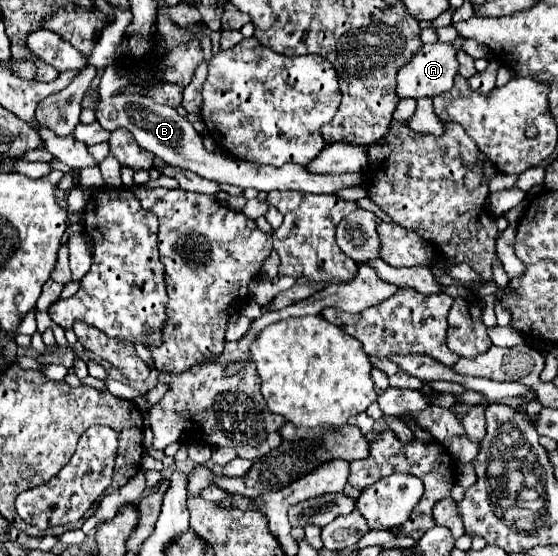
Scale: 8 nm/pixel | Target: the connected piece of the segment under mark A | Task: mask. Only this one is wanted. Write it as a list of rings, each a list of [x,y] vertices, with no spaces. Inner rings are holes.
[[[442,42],[426,44],[398,72],[398,96],[416,100],[422,96],[434,98],[454,86],[456,74],[458,60],[454,46]]]

